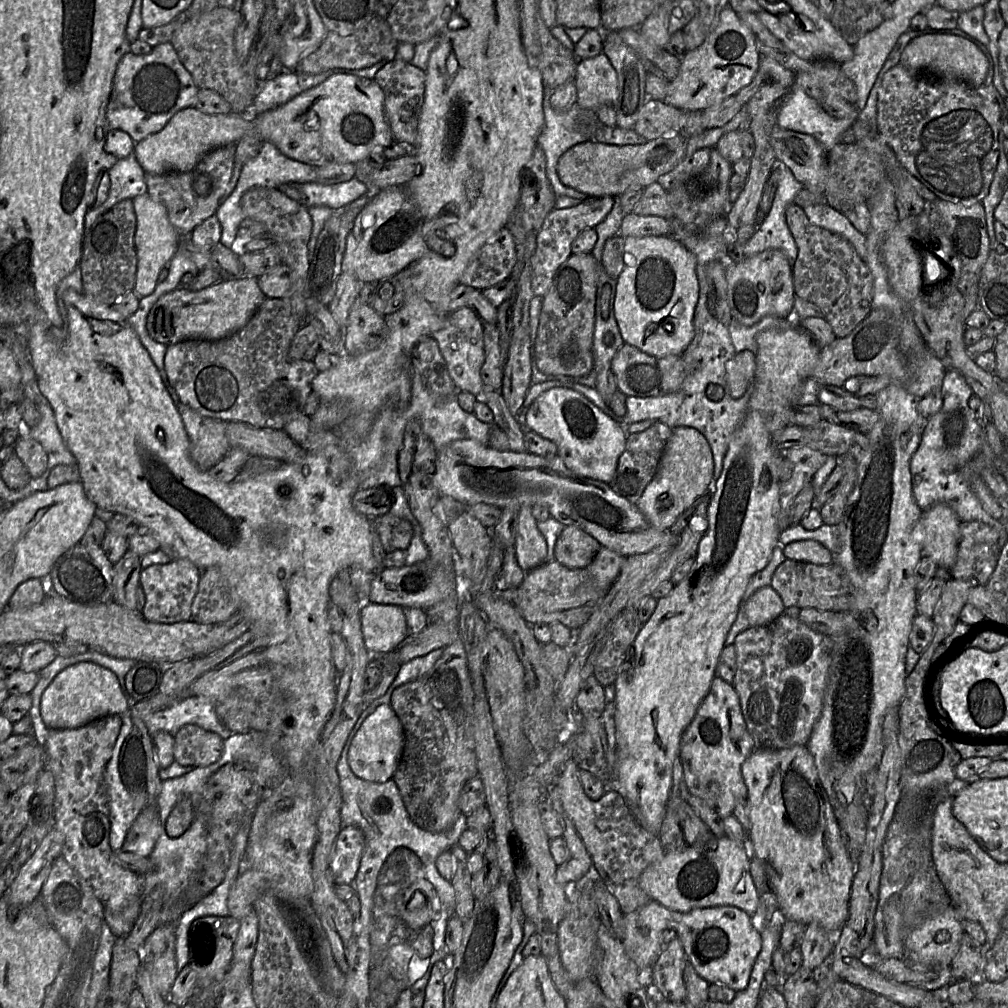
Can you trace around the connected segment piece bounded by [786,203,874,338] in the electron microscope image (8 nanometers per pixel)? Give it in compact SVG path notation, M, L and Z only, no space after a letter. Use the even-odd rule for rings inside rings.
M788 205L786 222L798 248L793 265L794 294L821 309L836 337L848 336L872 310L874 279L869 267L847 239L812 224L802 207Z

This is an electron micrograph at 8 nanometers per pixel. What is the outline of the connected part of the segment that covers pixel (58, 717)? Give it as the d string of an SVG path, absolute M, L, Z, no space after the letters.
M81 662L61 671L43 692L40 714L48 730L77 729L99 718L128 712L129 705L117 676L107 668Z

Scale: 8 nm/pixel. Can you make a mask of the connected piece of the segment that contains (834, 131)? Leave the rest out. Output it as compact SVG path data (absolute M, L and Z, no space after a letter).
M795 76L794 83L781 102L777 117L777 126L781 129L811 135L829 152L836 144L840 143L841 134L852 126L858 114L859 111L854 107L848 118L838 119L830 116L818 101L804 92L802 87L796 82Z

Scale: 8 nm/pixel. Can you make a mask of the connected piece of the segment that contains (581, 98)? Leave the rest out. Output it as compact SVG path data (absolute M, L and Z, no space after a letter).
M604 53L578 61L574 84L576 105L594 110L603 105L614 107L619 97L617 74Z

